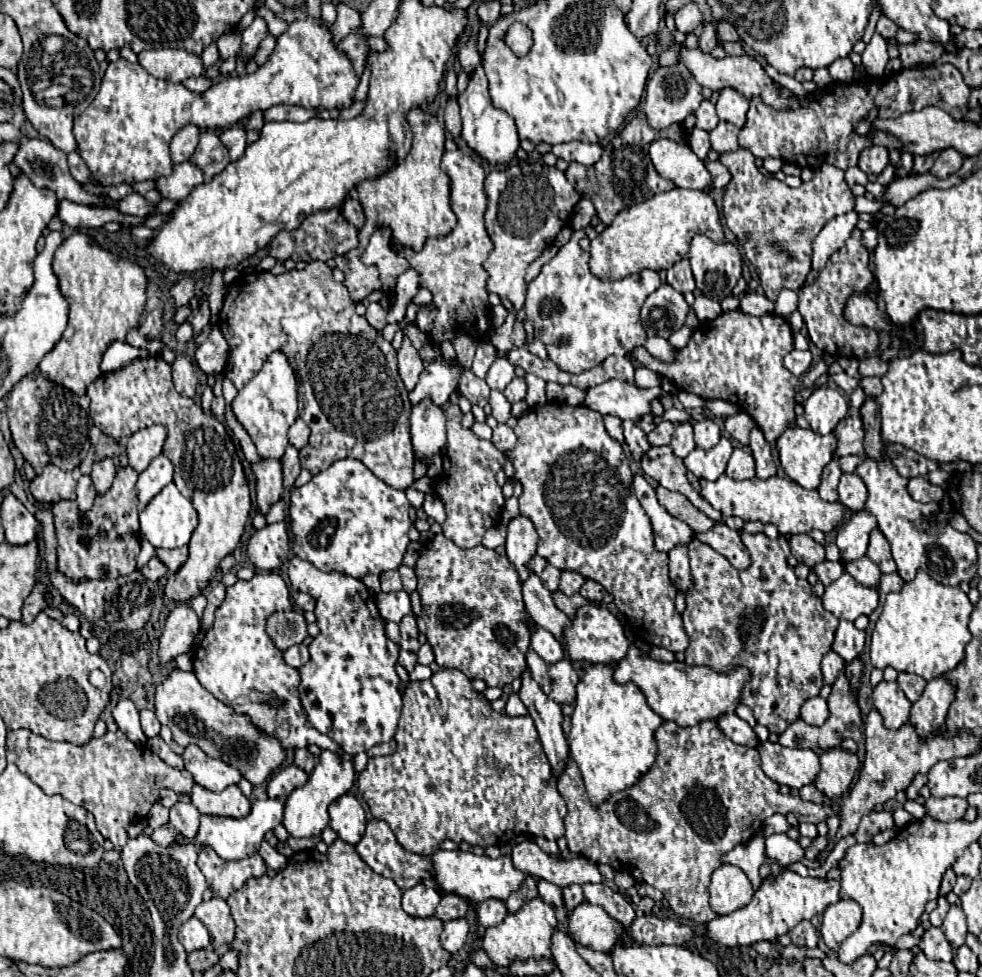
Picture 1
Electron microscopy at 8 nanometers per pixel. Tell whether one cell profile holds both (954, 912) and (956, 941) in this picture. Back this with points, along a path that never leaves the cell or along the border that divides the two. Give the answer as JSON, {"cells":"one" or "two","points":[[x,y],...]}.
{"cells":"one","points":[[951,931]]}

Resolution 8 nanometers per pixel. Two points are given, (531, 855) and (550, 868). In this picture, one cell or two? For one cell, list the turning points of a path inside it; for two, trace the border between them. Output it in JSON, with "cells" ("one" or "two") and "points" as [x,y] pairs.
{"cells":"one","points":[[542,871]]}

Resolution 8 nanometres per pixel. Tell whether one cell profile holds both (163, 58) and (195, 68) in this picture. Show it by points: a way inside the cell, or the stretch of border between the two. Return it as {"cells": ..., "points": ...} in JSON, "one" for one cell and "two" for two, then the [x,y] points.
{"cells":"one","points":[[188,61]]}

